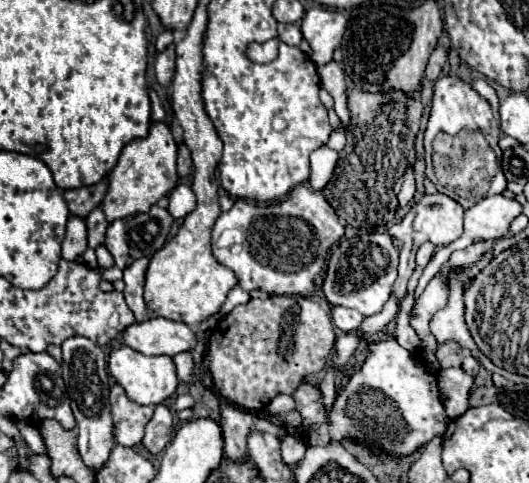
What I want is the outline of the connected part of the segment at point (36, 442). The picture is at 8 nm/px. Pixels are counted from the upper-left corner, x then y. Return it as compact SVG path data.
M16 422L16 426L18 426L18 430L20 430L20 438L24 440L24 444L26 444L32 452L36 452L36 454L44 454L44 452L46 452L44 440L42 440L40 432L38 432L32 424L28 424L28 422Z

